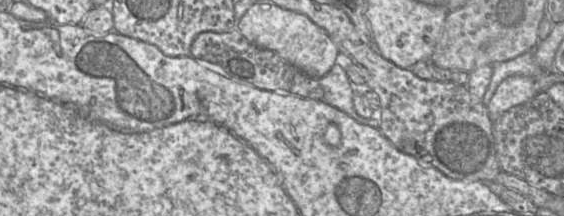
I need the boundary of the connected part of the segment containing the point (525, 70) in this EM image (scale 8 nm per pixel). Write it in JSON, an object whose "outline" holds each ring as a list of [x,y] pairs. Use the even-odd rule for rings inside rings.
{"outline":[[[532,51],[509,61],[495,63],[493,65],[493,75],[490,84],[482,98],[483,104],[487,107],[499,84],[504,79],[515,75],[534,78],[541,74],[541,70]]]}

